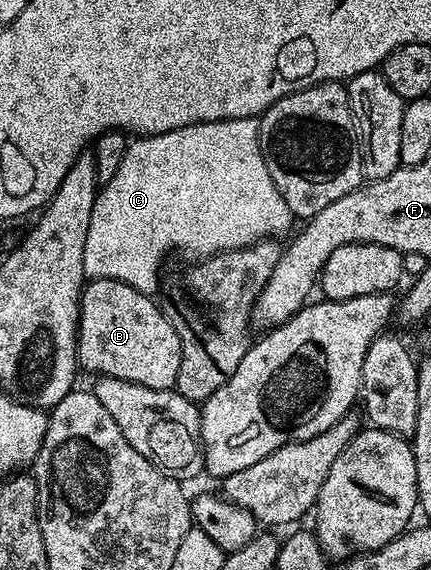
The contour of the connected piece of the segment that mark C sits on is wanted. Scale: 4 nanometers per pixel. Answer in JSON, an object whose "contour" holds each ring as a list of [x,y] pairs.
{"contour":[[[253,118],[237,120],[219,120],[218,122],[202,122],[191,124],[178,130],[170,130],[153,136],[140,136],[129,143],[126,154],[122,158],[118,170],[114,170],[114,178],[106,182],[96,193],[94,214],[90,214],[90,230],[86,230],[86,246],[84,247],[84,275],[93,280],[117,280],[126,286],[134,286],[134,290],[155,293],[162,279],[160,263],[167,258],[168,252],[185,252],[192,258],[207,258],[220,252],[229,252],[235,248],[248,248],[265,238],[279,237],[279,232],[287,230],[294,223],[290,206],[286,206],[286,198],[278,194],[278,186],[274,186],[274,178],[266,170],[264,153],[260,150],[260,126]]]}

